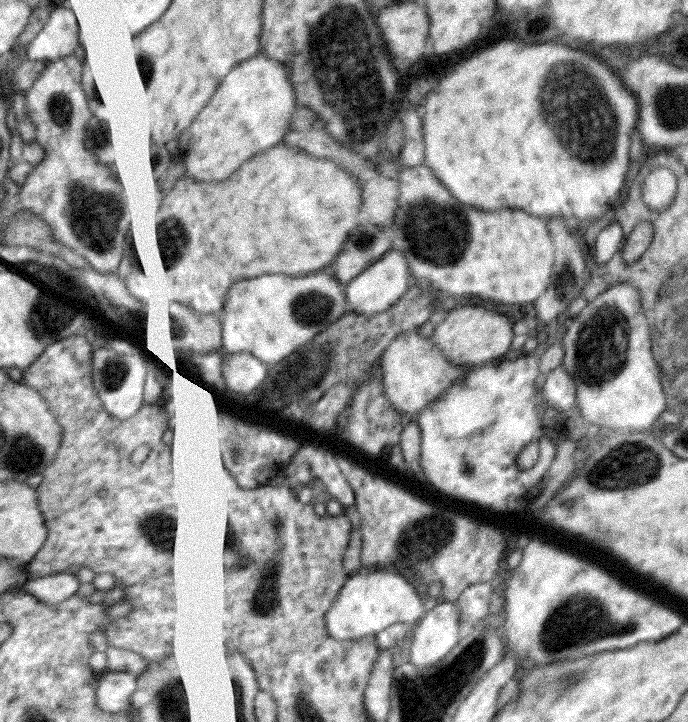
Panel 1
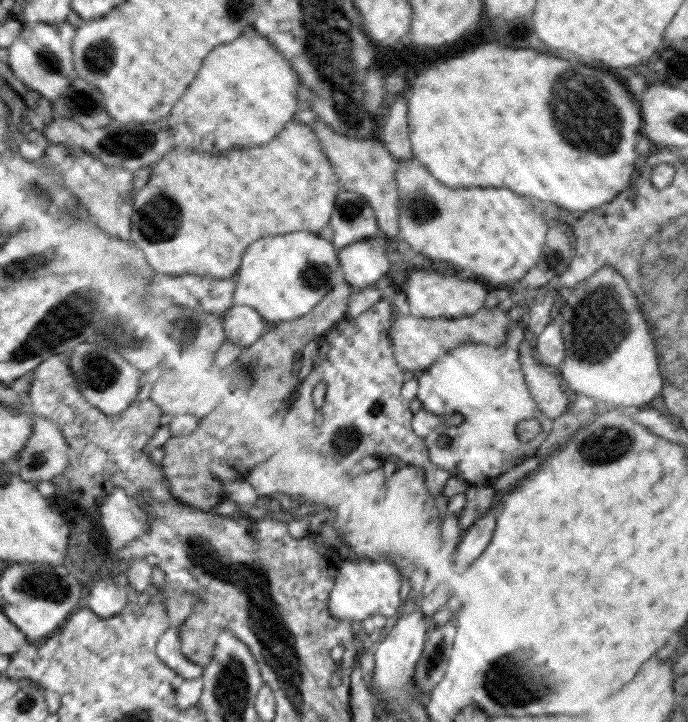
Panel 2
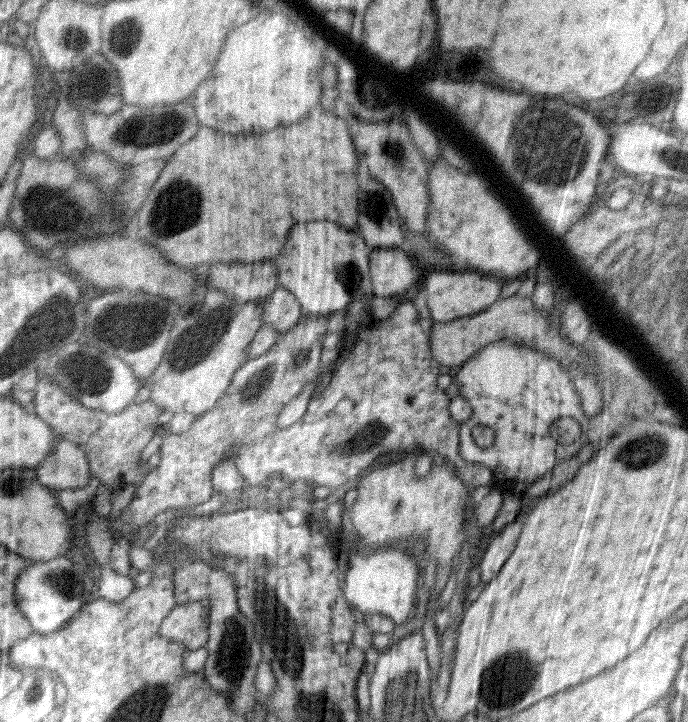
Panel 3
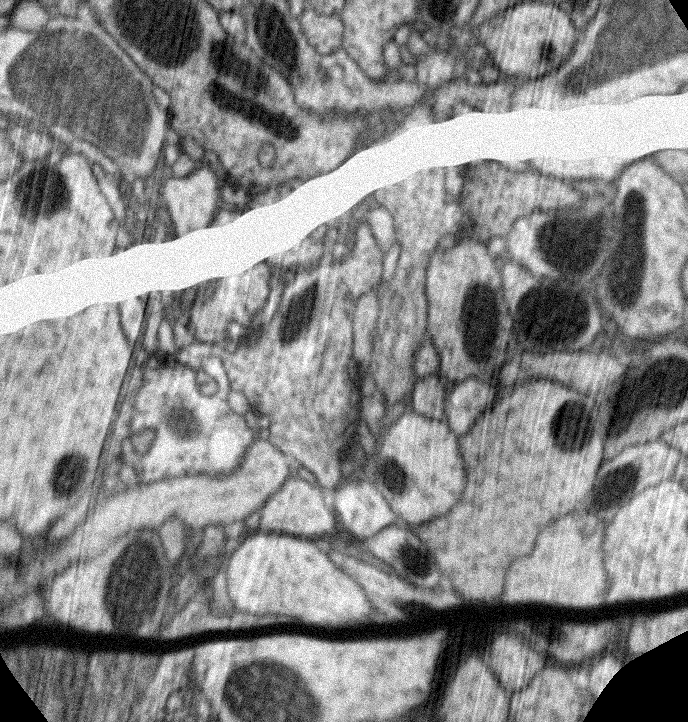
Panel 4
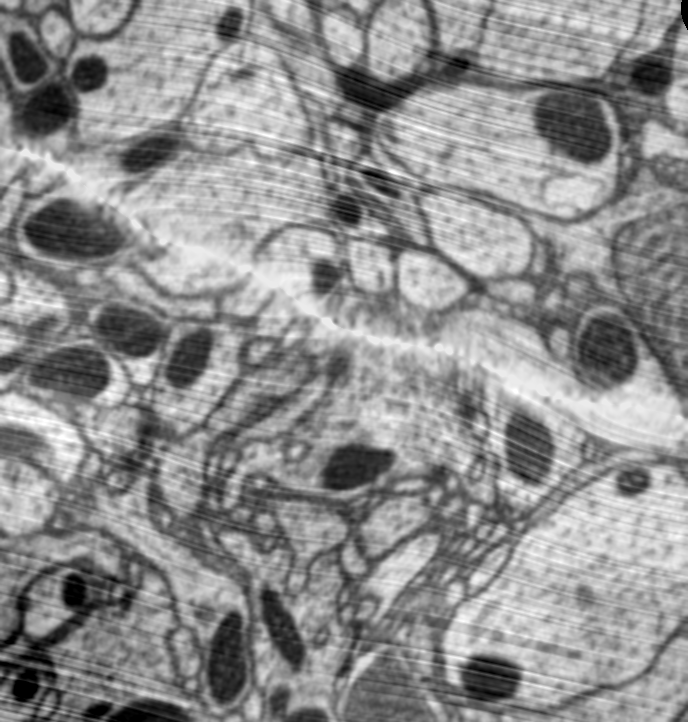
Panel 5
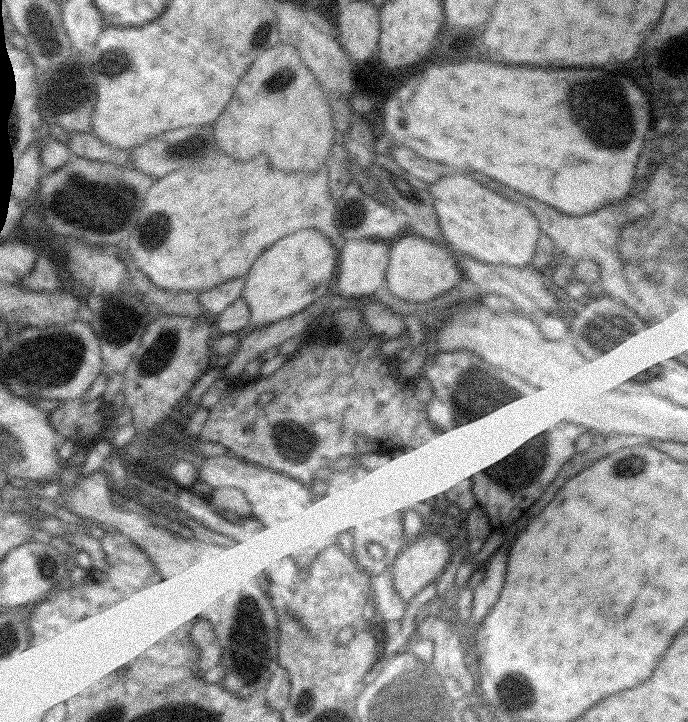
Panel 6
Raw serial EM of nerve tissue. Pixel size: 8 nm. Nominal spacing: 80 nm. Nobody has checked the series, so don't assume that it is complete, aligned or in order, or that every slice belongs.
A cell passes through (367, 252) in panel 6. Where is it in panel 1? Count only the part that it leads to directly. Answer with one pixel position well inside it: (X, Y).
(384, 285)

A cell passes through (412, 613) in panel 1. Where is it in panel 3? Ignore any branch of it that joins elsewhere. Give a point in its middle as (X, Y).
(389, 584)

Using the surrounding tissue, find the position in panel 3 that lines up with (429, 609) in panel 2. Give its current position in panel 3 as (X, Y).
(434, 622)

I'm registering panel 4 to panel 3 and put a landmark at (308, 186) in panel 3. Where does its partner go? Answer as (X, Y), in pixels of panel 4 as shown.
(477, 528)

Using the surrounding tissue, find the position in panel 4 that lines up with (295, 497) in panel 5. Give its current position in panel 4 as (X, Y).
(325, 263)

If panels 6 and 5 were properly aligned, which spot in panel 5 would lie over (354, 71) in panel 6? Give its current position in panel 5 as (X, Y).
(334, 79)

